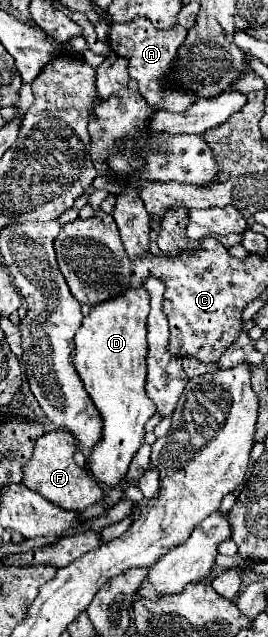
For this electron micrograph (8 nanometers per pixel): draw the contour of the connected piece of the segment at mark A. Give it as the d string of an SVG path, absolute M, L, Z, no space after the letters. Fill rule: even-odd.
M135 18L127 24L113 24L109 32L109 46L113 52L129 60L129 76L137 80L141 96L153 104L157 110L167 110L167 112L185 112L197 102L197 94L183 90L177 82L173 82L169 76L173 72L173 64L177 60L179 46L183 44L187 36L187 30L181 24L175 24L169 30L157 30L151 20L147 18Z

